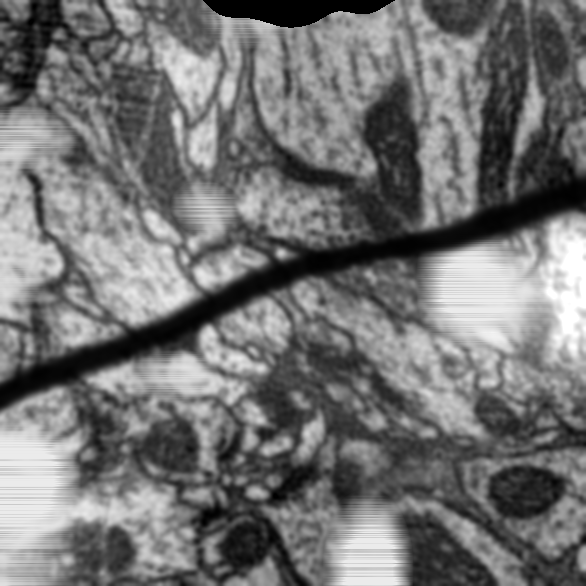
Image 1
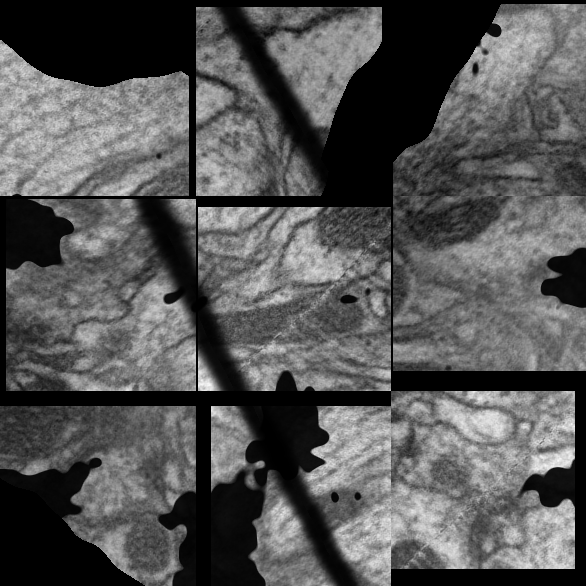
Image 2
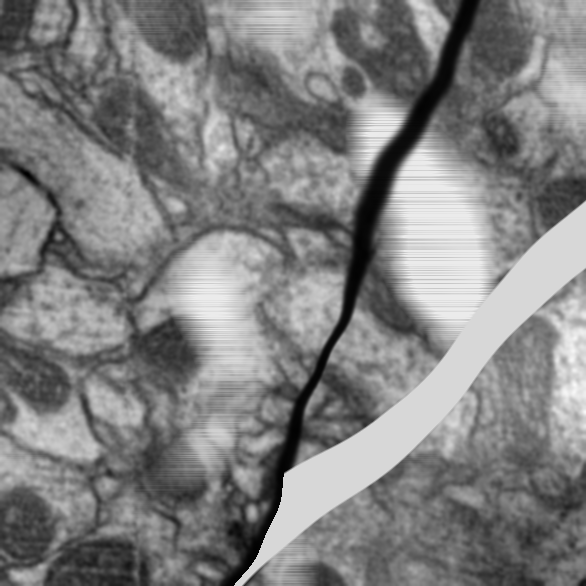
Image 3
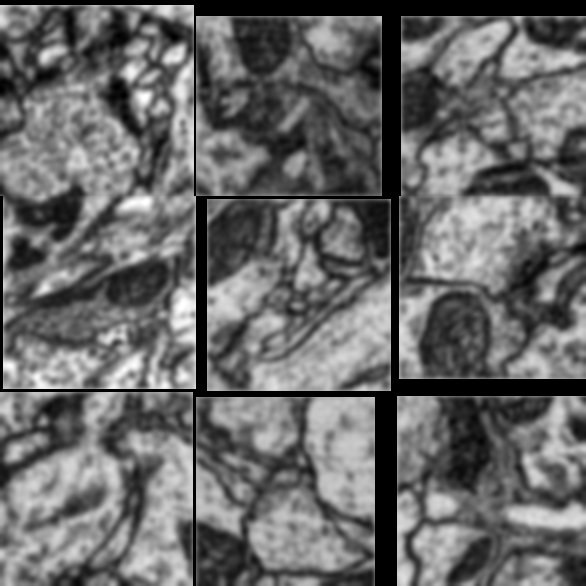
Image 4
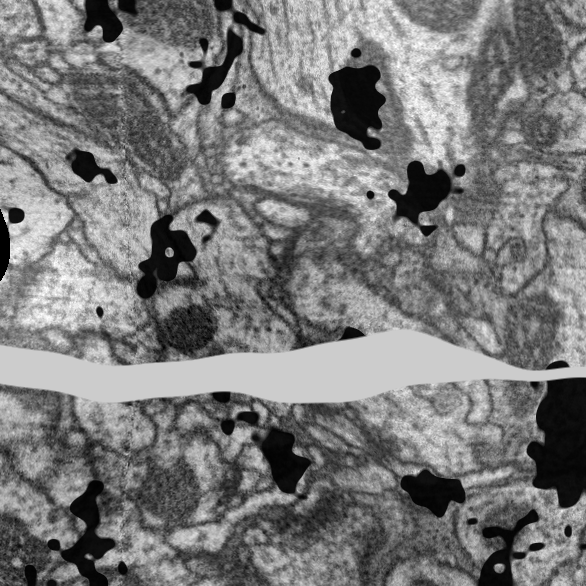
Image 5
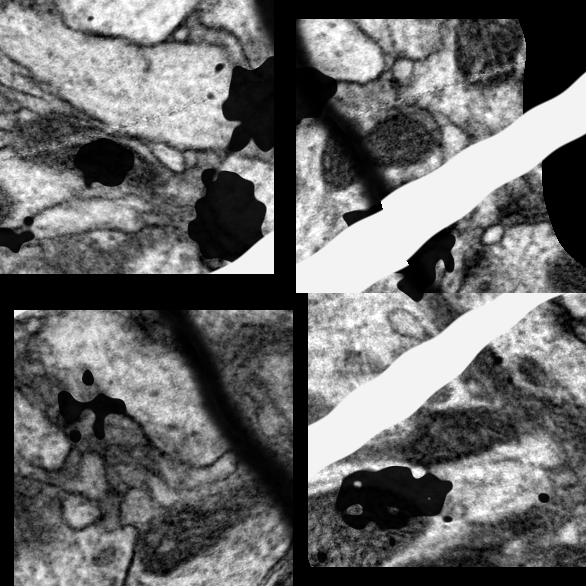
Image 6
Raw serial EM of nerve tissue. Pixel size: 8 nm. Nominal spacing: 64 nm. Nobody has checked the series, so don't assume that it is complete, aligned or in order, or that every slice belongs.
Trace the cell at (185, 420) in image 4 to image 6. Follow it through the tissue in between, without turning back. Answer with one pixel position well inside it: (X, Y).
(175, 160)

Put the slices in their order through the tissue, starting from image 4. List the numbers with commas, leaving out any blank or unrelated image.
4, 3, 6, 5, 1, 2

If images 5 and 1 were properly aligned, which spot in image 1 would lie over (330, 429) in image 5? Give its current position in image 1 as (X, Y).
(330, 374)

